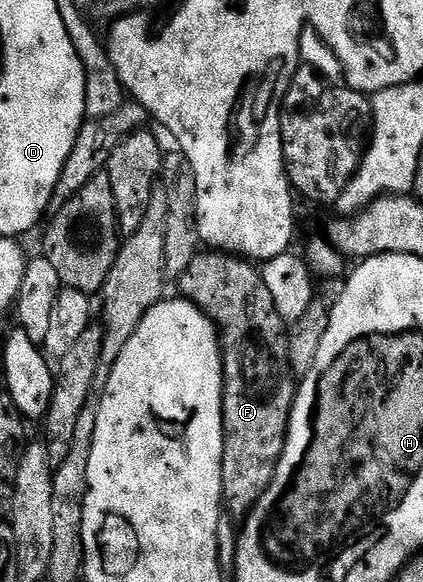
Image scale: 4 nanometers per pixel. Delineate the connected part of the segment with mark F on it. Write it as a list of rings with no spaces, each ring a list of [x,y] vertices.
[[[199,252],[191,260],[191,268],[179,279],[180,297],[194,302],[213,323],[221,340],[221,359],[225,373],[223,388],[223,506],[243,520],[269,488],[275,468],[285,447],[293,397],[297,395],[298,379],[289,363],[289,336],[286,322],[280,318],[270,289],[264,283],[260,269],[252,261],[224,252]]]

